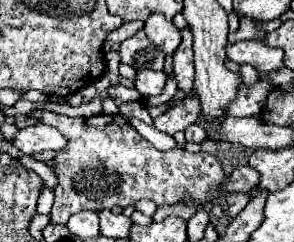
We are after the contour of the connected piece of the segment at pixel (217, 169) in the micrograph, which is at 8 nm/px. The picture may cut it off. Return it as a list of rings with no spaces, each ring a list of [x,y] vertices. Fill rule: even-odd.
[[[36,109],[30,113],[30,117],[42,119],[42,123],[56,127],[66,139],[68,145],[56,153],[56,177],[58,185],[54,189],[54,207],[52,207],[52,223],[66,223],[70,215],[90,209],[90,211],[100,211],[100,209],[112,209],[116,205],[128,207],[136,205],[142,199],[154,201],[158,207],[162,205],[174,205],[184,199],[184,195],[194,197],[200,203],[212,201],[220,195],[220,187],[226,181],[226,175],[218,163],[218,159],[212,153],[188,153],[184,149],[170,149],[160,153],[156,147],[152,147],[146,139],[138,135],[138,131],[124,119],[122,115],[96,115],[96,117],[66,117],[58,115],[46,109]]]

